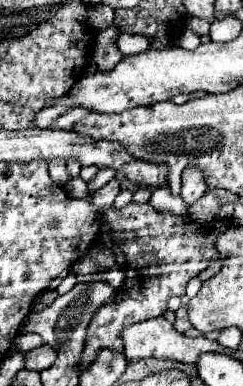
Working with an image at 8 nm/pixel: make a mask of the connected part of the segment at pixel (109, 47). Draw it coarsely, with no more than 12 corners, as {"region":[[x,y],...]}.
{"region":[[113,27],[97,35],[93,51],[99,71],[111,71],[123,59]]}

